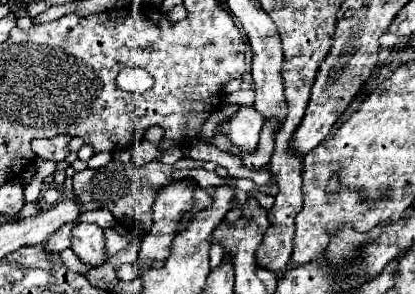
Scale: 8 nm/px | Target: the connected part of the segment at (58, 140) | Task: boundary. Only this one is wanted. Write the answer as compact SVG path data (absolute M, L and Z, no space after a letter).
M57 135L51 139L33 139L33 151L37 157L47 161L63 161L69 155L69 135Z

